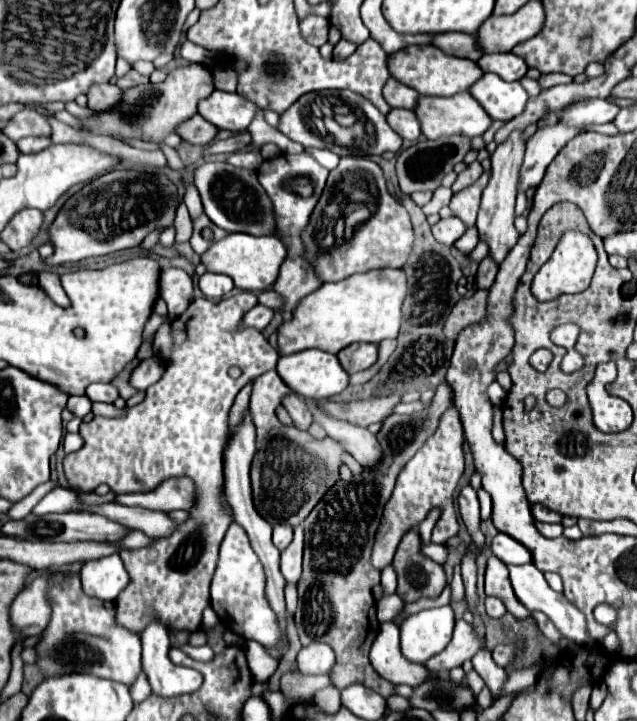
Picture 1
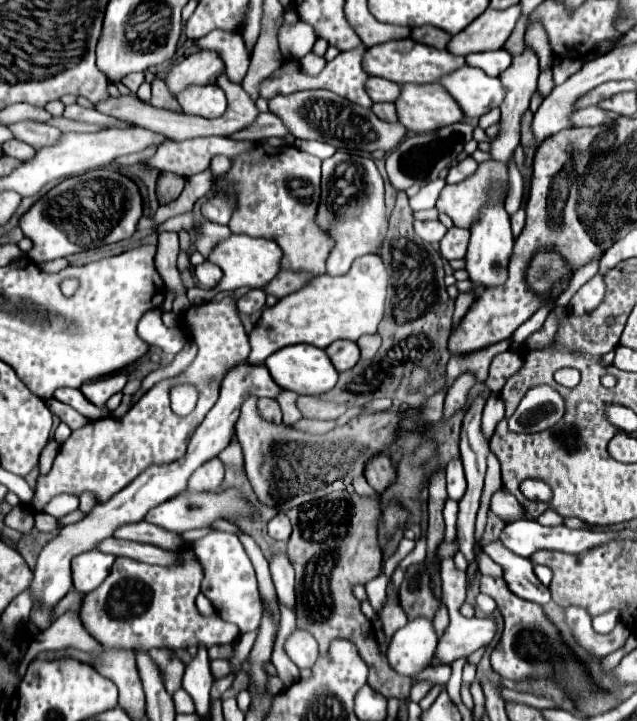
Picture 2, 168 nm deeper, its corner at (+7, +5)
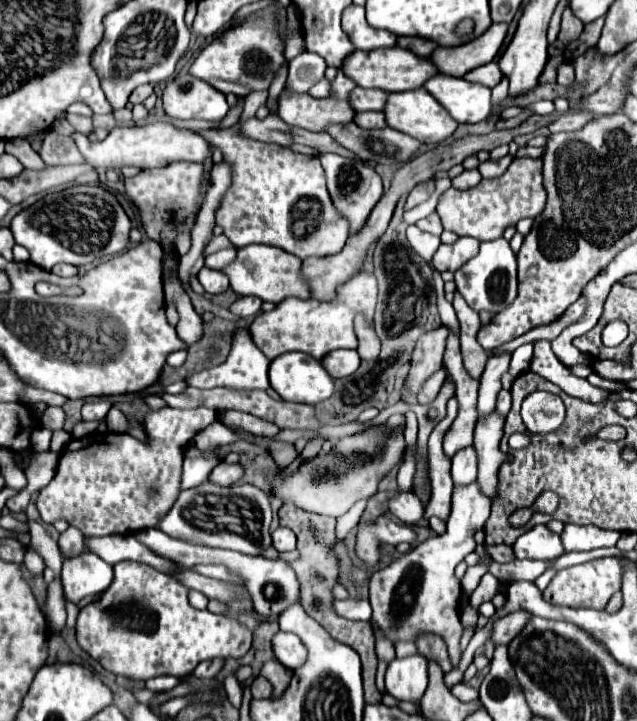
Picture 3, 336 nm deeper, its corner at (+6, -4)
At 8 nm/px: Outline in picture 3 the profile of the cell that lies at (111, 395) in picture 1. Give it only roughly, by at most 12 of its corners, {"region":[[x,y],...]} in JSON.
{"region":[[106,398],[82,406],[82,420],[102,420],[110,410]]}

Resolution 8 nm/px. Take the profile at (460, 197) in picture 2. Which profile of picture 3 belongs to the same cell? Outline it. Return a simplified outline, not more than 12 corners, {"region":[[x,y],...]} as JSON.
{"region":[[514,158],[498,178],[448,188],[444,230],[500,238],[544,210],[542,160]]}

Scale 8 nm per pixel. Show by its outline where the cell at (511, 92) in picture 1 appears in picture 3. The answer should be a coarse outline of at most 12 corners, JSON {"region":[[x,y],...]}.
{"region":[[446,74],[424,86],[456,122],[490,116],[490,88]]}

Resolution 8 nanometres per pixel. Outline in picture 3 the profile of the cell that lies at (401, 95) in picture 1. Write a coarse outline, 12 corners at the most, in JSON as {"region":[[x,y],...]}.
{"region":[[354,88],[348,96],[354,112],[382,110],[384,90]]}

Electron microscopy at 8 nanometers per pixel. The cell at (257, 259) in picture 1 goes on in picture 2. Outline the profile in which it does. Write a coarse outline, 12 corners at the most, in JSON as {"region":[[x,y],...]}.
{"region":[[231,233],[207,259],[225,281],[188,289],[191,305],[221,291],[265,287],[279,273],[281,247]]}

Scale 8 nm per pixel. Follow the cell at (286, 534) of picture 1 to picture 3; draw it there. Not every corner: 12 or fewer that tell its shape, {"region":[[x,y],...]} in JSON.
{"region":[[282,526],[272,532],[278,552],[296,548],[294,532]]}

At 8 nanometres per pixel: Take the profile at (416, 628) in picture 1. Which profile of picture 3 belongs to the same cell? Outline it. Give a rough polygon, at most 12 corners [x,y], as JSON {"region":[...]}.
{"region":[[422,654],[396,658],[386,670],[386,692],[418,702],[428,686]]}

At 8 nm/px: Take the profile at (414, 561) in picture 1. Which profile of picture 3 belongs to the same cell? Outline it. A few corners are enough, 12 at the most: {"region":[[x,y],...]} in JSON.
{"region":[[424,634],[416,646],[428,662],[436,662],[444,674],[452,662],[442,638]]}

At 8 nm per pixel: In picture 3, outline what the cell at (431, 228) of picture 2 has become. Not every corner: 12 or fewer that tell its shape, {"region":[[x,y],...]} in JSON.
{"region":[[408,226],[406,238],[420,258],[432,260],[438,236]]}

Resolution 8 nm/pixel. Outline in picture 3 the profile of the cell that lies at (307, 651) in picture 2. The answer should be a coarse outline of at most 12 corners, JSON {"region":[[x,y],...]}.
{"region":[[282,630],[272,638],[278,662],[296,670],[306,648],[296,634]]}

